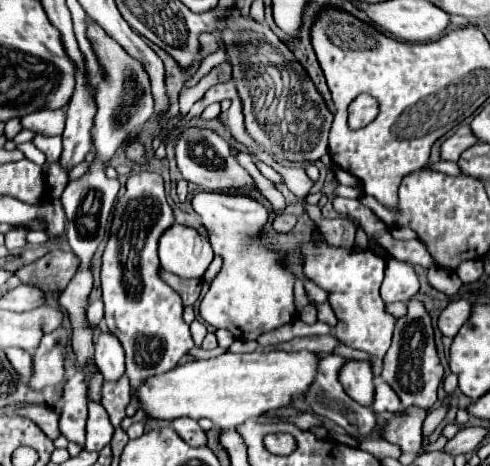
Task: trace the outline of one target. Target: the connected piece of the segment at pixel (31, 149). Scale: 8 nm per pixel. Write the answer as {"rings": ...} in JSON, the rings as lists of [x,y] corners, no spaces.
{"rings":[[[32,142],[21,143],[21,145],[17,145],[17,149],[23,151],[25,157],[31,159],[33,163],[37,163],[37,165],[45,165],[45,155],[43,155]]]}

